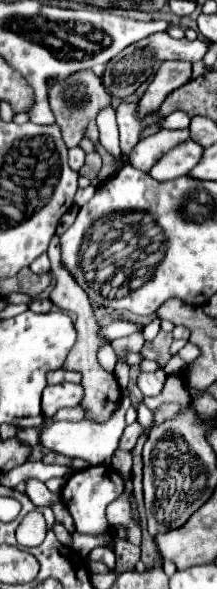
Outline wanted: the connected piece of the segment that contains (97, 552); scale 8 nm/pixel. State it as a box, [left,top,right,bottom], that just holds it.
[87,546,115,568]

